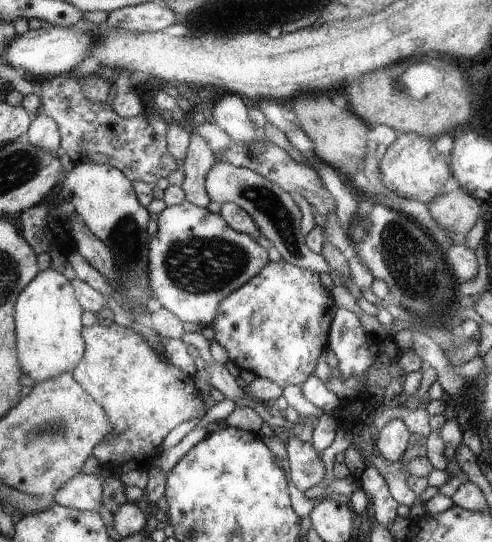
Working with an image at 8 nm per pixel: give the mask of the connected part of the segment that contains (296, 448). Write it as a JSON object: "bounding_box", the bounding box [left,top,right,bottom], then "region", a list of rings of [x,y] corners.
{"bounding_box":[281,421,325,491],"region":[[[281,421],[289,434],[285,445],[289,476],[293,486],[301,491],[311,489],[319,484],[325,476],[325,466],[317,451],[310,442],[298,439],[293,433],[293,425],[289,421]]]}

